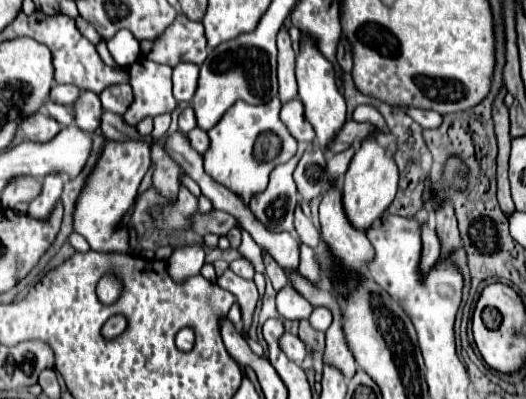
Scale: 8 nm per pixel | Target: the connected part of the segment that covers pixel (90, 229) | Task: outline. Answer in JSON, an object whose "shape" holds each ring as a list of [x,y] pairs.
{"shape":[[[109,141],[99,157],[95,169],[87,177],[73,211],[73,231],[83,235],[91,249],[113,251],[113,253],[133,253],[129,247],[127,227],[117,229],[123,215],[135,201],[137,187],[149,169],[151,145],[147,141]]]}

